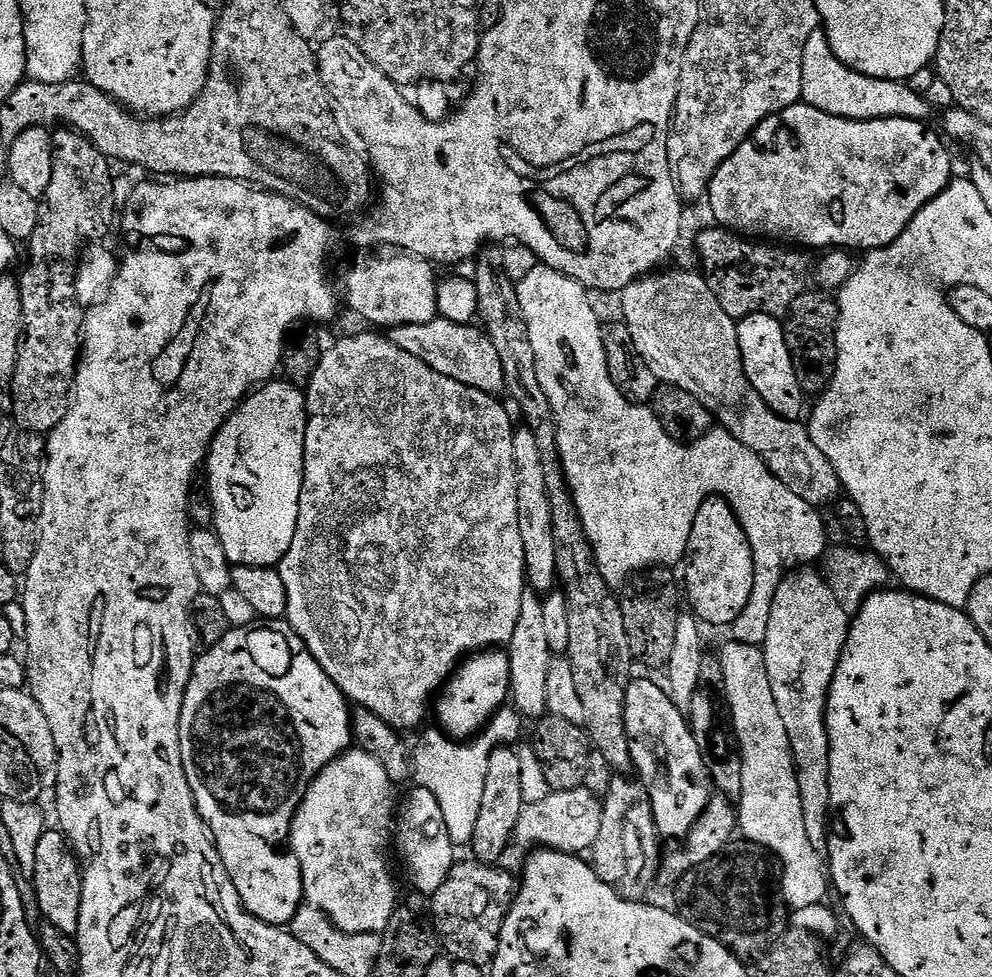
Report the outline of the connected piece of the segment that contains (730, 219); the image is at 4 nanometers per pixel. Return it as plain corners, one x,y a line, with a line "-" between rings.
801,102
798,104
791,104
788,108
782,109
778,115
773,114
771,116
767,116
766,119
762,123
757,126
757,128
752,131
751,136
748,139
743,140
742,143
738,146
738,150
734,150
734,154
730,158
726,158
726,162
722,162
722,166
719,170
714,174
714,178
708,184
708,190
706,193
706,201
708,200
708,204
712,207
712,216
717,225
722,228
727,228
729,230
735,230
737,233
743,234
748,238
772,238
772,235
776,236
785,236
785,241
795,242
797,245
803,246
805,249
808,248
820,248
819,250
853,250
852,248
864,248
863,250
884,250
887,249
888,245
893,244
896,239
902,234
902,230
906,230
906,226
910,223
910,221
914,218
914,214
918,214
918,210
922,210
922,206
926,206
933,200
935,196
940,195
941,192
945,191
949,187
948,183
952,180
952,156
948,153
948,148
946,145
940,141
942,139
941,133
939,131
931,132
928,129
929,125
927,123
921,122
919,120
907,120
906,118
902,118
901,116
885,116
882,120
847,120
846,118
842,118
841,116
835,116
834,114
830,114
829,112
823,112
822,110
818,110
812,105
811,102

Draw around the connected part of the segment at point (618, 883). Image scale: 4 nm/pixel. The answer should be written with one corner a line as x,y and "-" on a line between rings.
618,774
608,786
608,794
603,799
602,826
600,833
591,849
590,856
593,867
598,875
629,898
636,898
641,892
636,888
636,878
642,868
642,838
640,836
628,836
632,832
632,826
628,822
628,814
640,808
647,807
651,801
647,785
641,780
634,780
629,775

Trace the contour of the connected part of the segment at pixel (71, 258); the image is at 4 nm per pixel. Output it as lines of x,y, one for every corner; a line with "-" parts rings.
56,130
52,132
52,173
50,174
50,186
46,186
44,195
40,200
40,217
38,218
38,226
34,226
34,234
26,242
26,248
28,248
28,262
26,262
28,268
72,268
74,261
80,256
82,249
93,238
99,234
103,228
108,228
112,224
112,219
117,219
118,216
118,204
116,208
116,192
112,189
112,168
109,157
105,156
103,152
93,146
92,142
83,136
82,133
75,130

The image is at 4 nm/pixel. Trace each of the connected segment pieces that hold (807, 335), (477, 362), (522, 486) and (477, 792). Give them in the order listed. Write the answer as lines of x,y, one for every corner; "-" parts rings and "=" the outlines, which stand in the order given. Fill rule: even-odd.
805,290
801,292
800,295
794,298
794,302
789,304
786,319
783,321
784,336
788,339
788,348
792,351
793,357
800,362
805,360
805,364
802,364
803,375
800,378
800,385
804,393
812,394
812,392
816,392
815,394
823,394
830,386
832,375
836,373
836,362
833,357
836,354
836,323
840,317
840,305
833,297
831,300
827,296
827,294
829,295
827,291
824,291
825,293
812,291
=
437,318
421,324
402,324
391,329
390,338
408,354
429,364
440,374
446,374
468,388
487,389
488,380
497,379
503,366
487,332
472,324
459,324
=
520,426
516,433
516,477
518,478
518,506
520,525
526,550
527,583
531,591
548,594
557,587
554,530
552,529
550,498
547,494
545,471
542,468
542,453
538,450
534,434
528,427
=
443,731
428,732
420,740
420,745
415,746
414,755
411,757
412,776
415,783
421,788
430,790
434,798
442,806
442,814
446,818
446,826
450,830
450,838
456,846
471,845
474,838
474,828
477,825
479,810
482,803
483,784
486,782
488,757
478,748
467,748
467,743
457,742
449,738

